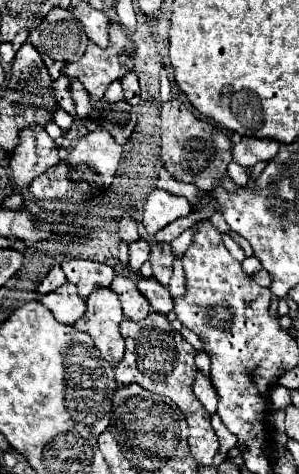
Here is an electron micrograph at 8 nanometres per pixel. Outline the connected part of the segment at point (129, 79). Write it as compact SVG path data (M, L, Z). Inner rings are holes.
M127 73L123 79L121 79L121 87L123 87L123 99L131 105L137 105L139 103L139 81L137 81L137 75L135 73Z

